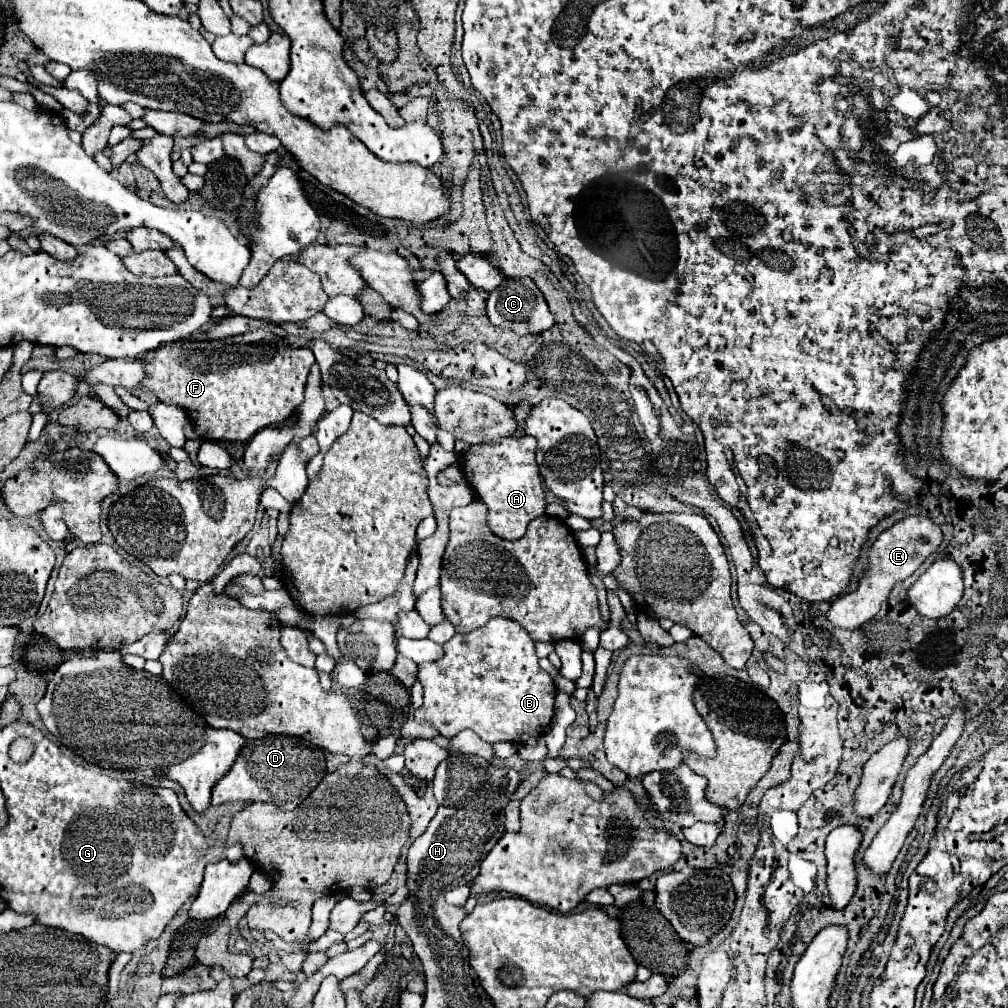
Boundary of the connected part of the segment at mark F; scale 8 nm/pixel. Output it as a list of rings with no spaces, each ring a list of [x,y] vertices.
[[[258,329],[222,341],[178,341],[162,345],[144,355],[148,377],[142,387],[152,391],[166,405],[172,403],[192,411],[192,423],[202,439],[246,443],[258,429],[278,425],[294,413],[304,399],[304,385],[312,365],[314,353],[308,347],[292,347],[272,331]]]

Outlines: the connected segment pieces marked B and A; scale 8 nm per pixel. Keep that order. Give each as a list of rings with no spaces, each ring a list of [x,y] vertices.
[[[494,617],[480,629],[456,633],[442,649],[442,659],[418,665],[424,689],[424,705],[414,713],[418,723],[432,725],[444,737],[472,729],[488,743],[524,743],[530,735],[544,733],[554,717],[556,687],[540,669],[534,641],[518,623]]]
[[[502,437],[496,441],[486,441],[472,445],[462,453],[462,471],[470,481],[478,499],[488,507],[486,523],[496,537],[518,541],[526,533],[526,525],[544,515],[546,501],[542,491],[542,479],[534,461],[536,439],[532,437]]]

